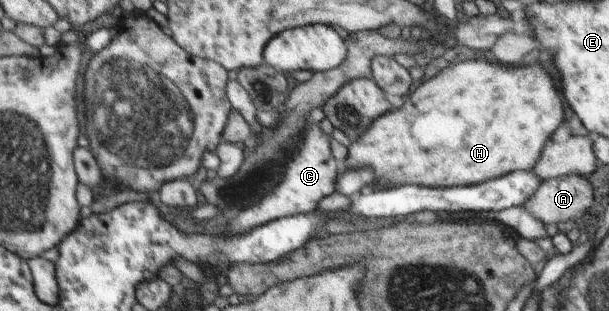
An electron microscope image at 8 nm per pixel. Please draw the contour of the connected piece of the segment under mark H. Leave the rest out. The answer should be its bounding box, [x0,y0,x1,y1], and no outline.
[346,60,561,191]

